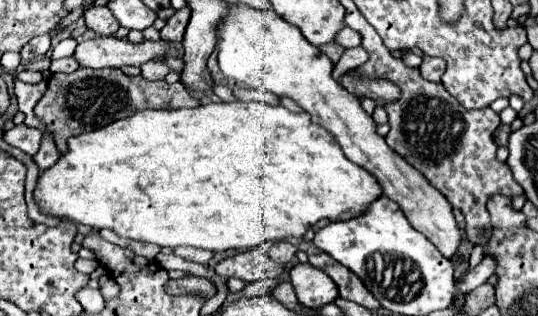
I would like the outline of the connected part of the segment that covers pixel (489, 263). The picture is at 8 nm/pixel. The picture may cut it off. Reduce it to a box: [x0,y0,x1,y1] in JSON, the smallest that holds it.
[456,257,496,295]

